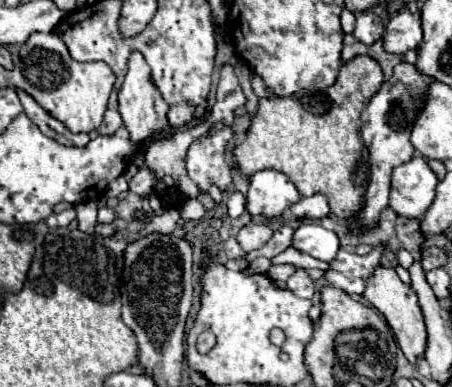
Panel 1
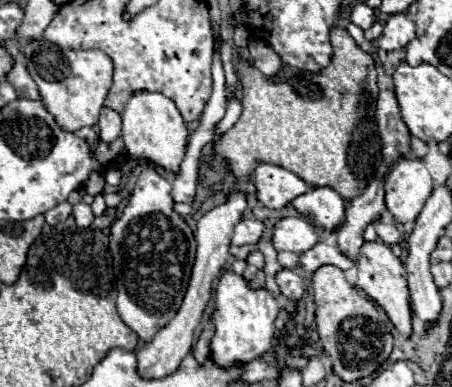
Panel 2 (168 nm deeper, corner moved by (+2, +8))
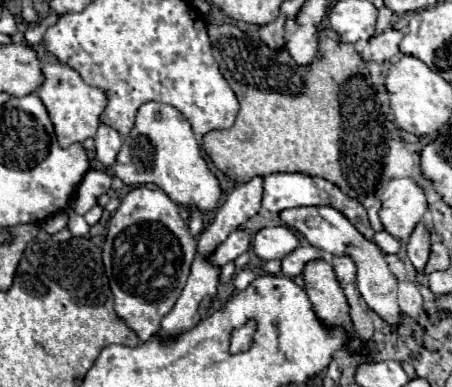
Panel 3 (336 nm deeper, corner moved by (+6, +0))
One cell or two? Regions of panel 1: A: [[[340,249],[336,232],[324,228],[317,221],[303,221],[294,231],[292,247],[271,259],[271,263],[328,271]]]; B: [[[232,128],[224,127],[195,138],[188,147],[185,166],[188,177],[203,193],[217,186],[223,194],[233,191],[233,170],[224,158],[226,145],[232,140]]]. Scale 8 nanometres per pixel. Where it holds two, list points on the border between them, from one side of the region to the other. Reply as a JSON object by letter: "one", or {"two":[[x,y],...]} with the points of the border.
{"A":{"two":[[292,247],[304,251],[328,264]]},"B":"one"}

